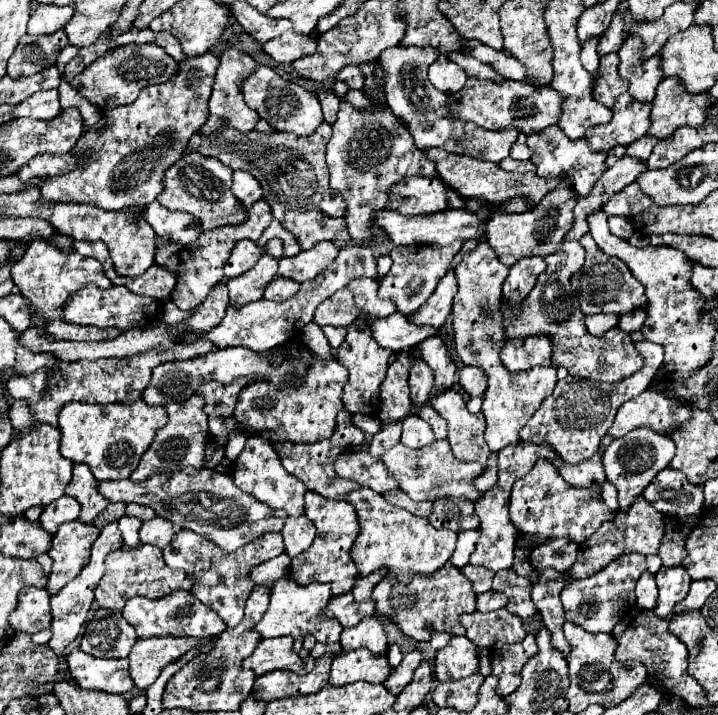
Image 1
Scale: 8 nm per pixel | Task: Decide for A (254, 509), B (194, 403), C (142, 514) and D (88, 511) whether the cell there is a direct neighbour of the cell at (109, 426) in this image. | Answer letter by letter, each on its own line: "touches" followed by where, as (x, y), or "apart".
A: touches (113, 480)
B: touches (151, 442)
C: apart
D: touches (88, 468)

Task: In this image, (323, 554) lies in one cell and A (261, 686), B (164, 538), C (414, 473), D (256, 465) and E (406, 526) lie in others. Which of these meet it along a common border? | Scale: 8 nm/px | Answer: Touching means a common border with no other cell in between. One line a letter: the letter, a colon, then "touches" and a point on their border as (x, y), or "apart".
A: apart
B: apart
C: apart
D: touches (304, 502)
E: touches (356, 537)

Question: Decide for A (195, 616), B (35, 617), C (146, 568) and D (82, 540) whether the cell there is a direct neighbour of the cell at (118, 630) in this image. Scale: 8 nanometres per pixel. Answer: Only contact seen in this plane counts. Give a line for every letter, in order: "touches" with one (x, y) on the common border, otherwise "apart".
A: touches (130, 624)
B: apart
C: touches (110, 609)
D: apart

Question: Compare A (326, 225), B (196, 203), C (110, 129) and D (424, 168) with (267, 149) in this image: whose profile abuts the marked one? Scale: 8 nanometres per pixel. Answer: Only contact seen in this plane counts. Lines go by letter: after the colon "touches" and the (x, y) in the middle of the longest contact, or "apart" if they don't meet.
A: touches (312, 208)
B: touches (212, 158)
C: touches (188, 139)
D: touches (328, 172)

